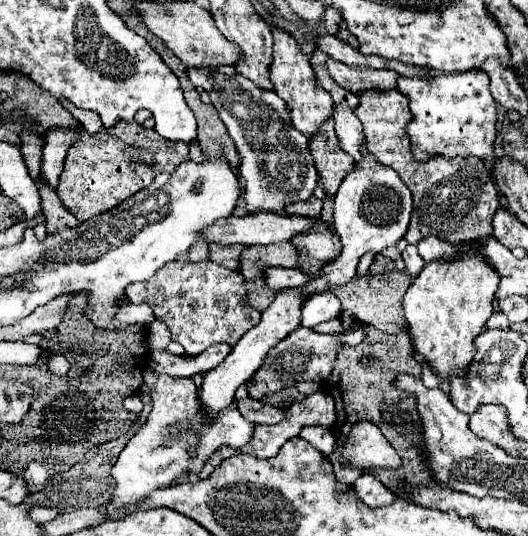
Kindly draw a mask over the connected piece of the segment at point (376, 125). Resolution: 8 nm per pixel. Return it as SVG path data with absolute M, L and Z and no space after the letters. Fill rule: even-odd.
M397 89L363 91L359 95L359 105L355 107L355 115L363 123L369 153L373 153L381 165L395 169L399 173L399 177L403 179L403 183L413 193L413 215L411 215L409 229L405 233L405 239L409 245L417 245L425 235L437 235L449 243L463 243L463 241L483 239L493 233L491 219L493 219L495 211L499 209L499 197L497 197L497 187L491 181L491 173L483 161L479 161L477 157L467 157L467 159L455 157L453 161L445 159L445 157L433 157L427 163L417 163L415 157L411 155L411 143L409 143L409 137L405 131L407 123L411 121L409 101L401 93L397 93Z

